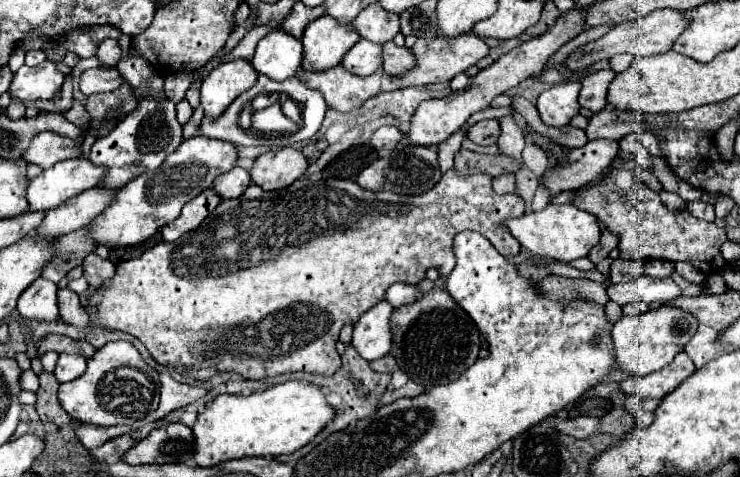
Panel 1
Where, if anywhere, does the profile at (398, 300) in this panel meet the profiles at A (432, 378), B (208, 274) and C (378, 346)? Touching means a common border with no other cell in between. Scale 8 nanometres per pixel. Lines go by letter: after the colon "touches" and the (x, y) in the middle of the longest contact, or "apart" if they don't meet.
A: touches (408, 303)
B: touches (395, 283)
C: touches (389, 304)

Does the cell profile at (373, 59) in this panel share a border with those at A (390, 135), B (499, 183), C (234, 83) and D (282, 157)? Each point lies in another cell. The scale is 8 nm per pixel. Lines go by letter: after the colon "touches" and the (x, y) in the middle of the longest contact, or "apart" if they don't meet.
A: apart
B: apart
C: apart
D: apart

